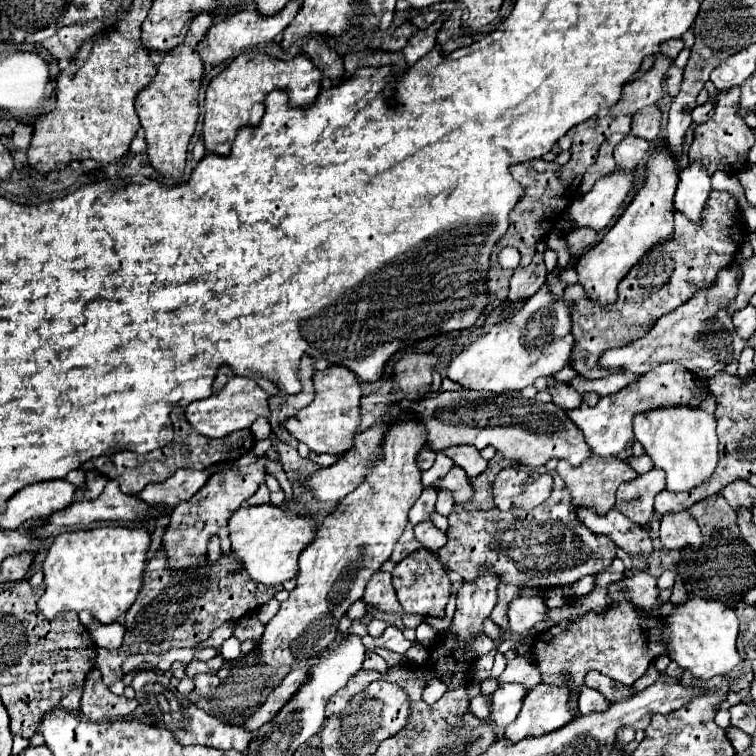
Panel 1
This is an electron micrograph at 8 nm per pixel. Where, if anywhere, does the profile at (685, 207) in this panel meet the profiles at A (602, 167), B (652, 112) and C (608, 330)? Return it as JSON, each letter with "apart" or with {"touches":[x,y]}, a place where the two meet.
{"A":"apart","B":"apart","C":{"touches":[700,213]}}

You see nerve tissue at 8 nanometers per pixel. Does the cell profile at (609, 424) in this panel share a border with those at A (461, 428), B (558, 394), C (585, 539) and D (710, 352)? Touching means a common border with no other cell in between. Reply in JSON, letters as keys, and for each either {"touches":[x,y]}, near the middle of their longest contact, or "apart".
{"A":{"touches":[581,431]},"B":{"touches":[575,407]},"C":"apart","D":{"touches":[678,364]}}

